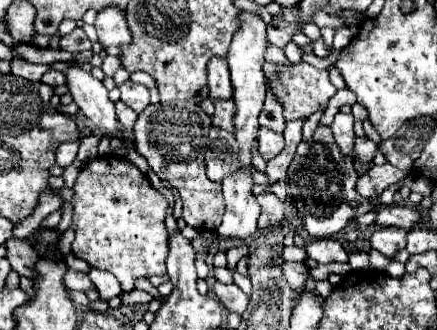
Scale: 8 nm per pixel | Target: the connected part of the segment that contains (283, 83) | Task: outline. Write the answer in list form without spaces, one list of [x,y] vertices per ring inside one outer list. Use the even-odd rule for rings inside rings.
[[[266,63],[264,73],[268,79],[268,87],[272,89],[274,97],[282,103],[284,107],[284,119],[306,119],[318,109],[326,109],[328,99],[336,93],[334,85],[328,79],[328,71],[316,69],[308,63],[300,65],[276,65],[276,63]]]

